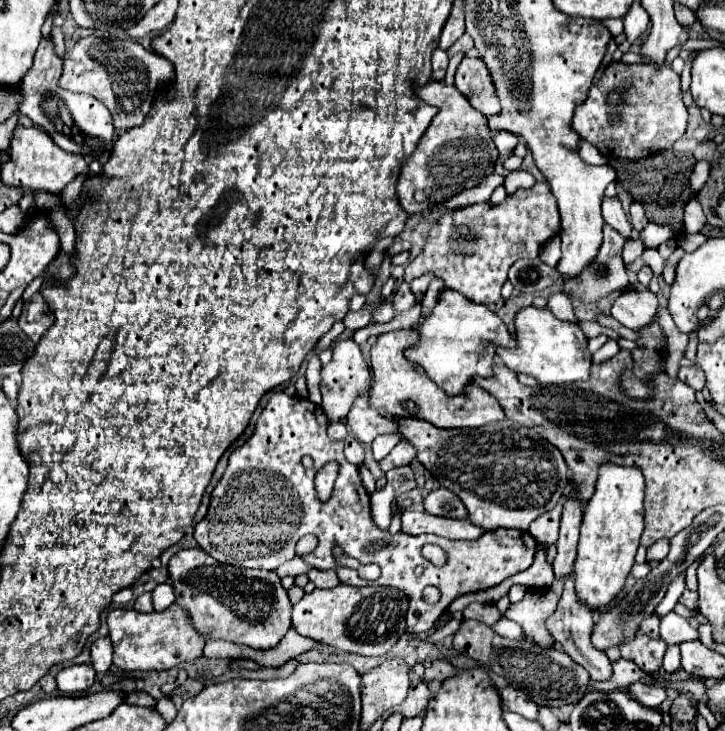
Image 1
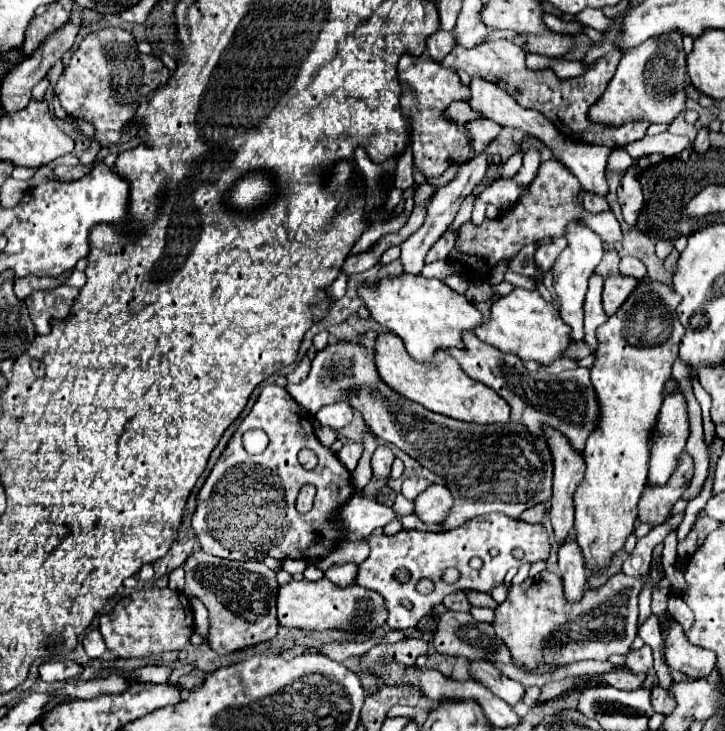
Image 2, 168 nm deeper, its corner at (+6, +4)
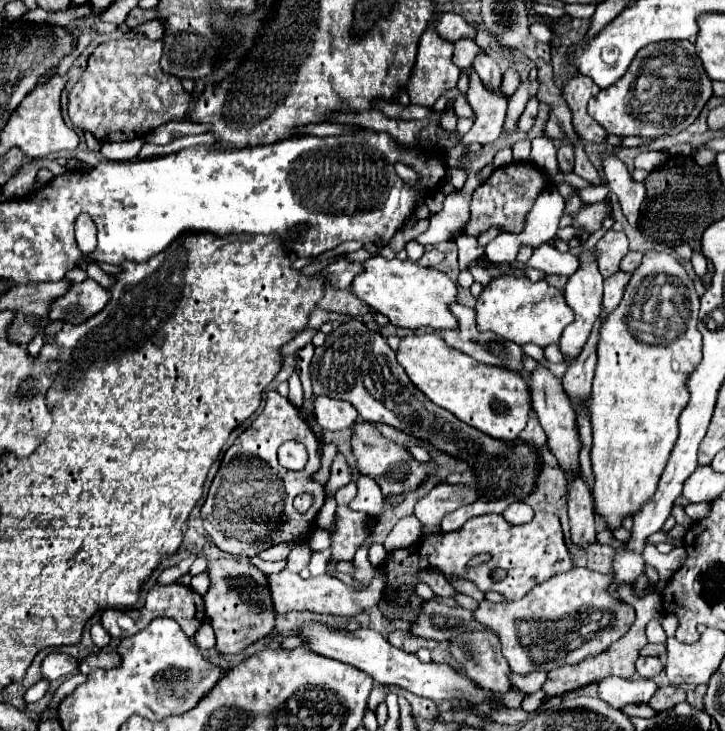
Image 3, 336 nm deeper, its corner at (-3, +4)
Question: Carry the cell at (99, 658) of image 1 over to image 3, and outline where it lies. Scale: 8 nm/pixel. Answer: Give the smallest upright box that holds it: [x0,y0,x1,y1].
[91,623,111,649]

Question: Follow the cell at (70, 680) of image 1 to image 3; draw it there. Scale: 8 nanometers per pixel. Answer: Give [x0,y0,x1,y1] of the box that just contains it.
[41,653,77,681]

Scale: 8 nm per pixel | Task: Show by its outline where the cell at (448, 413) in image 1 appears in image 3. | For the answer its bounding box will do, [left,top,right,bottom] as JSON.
[397,333,533,439]

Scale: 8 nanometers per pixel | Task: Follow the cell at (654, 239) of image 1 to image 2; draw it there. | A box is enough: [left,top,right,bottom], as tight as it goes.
[448,159,620,279]

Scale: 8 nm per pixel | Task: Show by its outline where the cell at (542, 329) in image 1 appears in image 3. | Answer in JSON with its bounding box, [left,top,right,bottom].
[475,273,575,347]

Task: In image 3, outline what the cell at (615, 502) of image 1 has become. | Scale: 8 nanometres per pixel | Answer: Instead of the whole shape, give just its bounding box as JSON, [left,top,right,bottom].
[589,251,701,531]

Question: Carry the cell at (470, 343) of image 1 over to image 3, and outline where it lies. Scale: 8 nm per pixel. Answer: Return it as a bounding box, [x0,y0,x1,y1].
[349,255,457,331]

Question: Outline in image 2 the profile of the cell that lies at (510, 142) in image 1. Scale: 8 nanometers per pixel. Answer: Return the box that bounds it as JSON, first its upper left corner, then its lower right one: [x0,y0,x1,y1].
[466,119,502,153]

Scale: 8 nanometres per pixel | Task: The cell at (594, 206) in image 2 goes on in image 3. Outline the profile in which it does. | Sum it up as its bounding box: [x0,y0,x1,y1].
[571,139,601,185]

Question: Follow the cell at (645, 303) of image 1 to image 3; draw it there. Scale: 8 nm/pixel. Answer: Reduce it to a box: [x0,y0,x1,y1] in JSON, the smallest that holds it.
[603,271,631,313]

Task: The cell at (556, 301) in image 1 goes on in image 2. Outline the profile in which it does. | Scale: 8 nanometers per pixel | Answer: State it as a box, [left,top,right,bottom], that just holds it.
[504,273,538,289]

